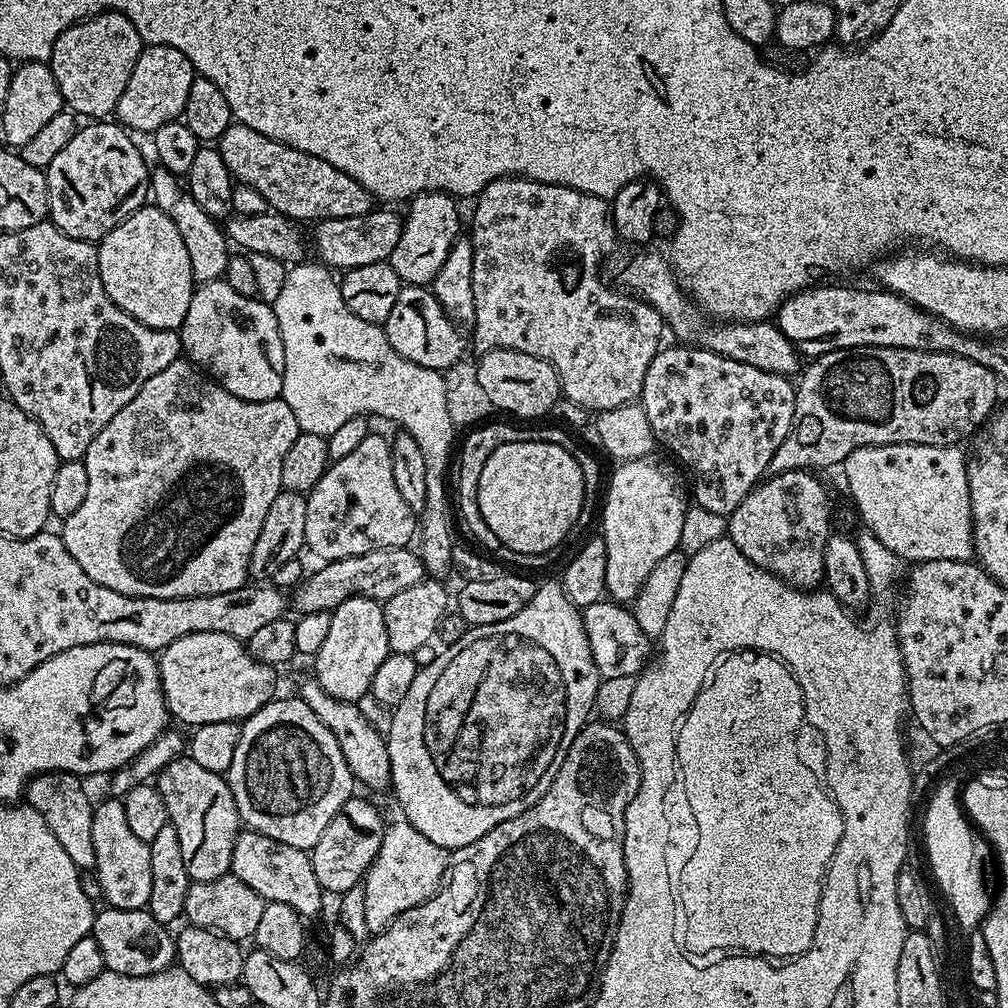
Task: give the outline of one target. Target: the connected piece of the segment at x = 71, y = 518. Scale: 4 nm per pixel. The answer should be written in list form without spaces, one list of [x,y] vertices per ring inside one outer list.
[[[187,359],[175,360],[166,370],[158,370],[150,382],[106,422],[106,426],[90,442],[90,450],[86,450],[83,461],[86,466],[87,489],[82,506],[74,510],[74,514],[63,517],[62,535],[66,550],[70,550],[74,562],[94,578],[102,586],[110,590],[118,590],[118,594],[127,596],[149,596],[150,598],[186,598],[187,596],[209,596],[210,594],[226,594],[230,590],[238,590],[249,583],[248,567],[254,554],[254,542],[258,542],[258,534],[262,530],[262,522],[266,522],[266,513],[270,510],[270,502],[278,498],[282,490],[282,458],[286,458],[286,450],[294,446],[294,438],[301,434],[298,422],[294,418],[294,410],[286,406],[283,398],[275,400],[243,400],[230,394],[215,380],[209,378]]]

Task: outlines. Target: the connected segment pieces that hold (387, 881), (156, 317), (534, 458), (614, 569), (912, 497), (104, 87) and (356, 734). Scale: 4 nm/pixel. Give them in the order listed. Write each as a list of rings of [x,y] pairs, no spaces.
[[[397,818],[393,824],[391,821],[384,829],[382,846],[362,881],[369,933],[386,931],[396,917],[436,895],[446,879],[449,863],[449,849],[434,846],[434,842],[408,820]]]
[[[154,206],[139,208],[134,214],[126,217],[110,234],[99,241],[98,270],[102,278],[102,286],[113,302],[126,314],[133,316],[151,328],[179,329],[186,318],[186,310],[190,310],[190,298],[194,291],[194,281],[190,270],[190,254],[186,254],[186,245],[182,243],[182,234],[178,234],[178,226],[162,214]]]
[[[510,442],[498,446],[486,466],[482,466],[482,478],[478,478],[478,510],[486,518],[486,526],[494,530],[501,545],[523,556],[537,556],[543,552],[556,552],[559,544],[572,532],[580,520],[584,508],[584,479],[580,463],[562,446],[550,442]]]
[[[651,455],[617,463],[612,481],[606,484],[608,497],[604,500],[602,529],[606,542],[606,592],[616,603],[625,606],[636,599],[650,570],[654,570],[666,554],[681,547],[684,523],[688,520],[690,492],[686,480],[680,477],[681,469],[671,459],[656,459]]]
[[[871,444],[865,448],[854,450],[844,459],[842,471],[844,480],[848,483],[848,492],[852,495],[852,500],[856,503],[856,512],[860,515],[860,520],[872,531],[872,536],[864,532],[861,536],[855,537],[856,545],[860,548],[862,562],[866,562],[866,574],[872,583],[873,593],[884,592],[896,580],[896,575],[900,572],[900,560],[912,560],[913,565],[925,564],[931,560],[972,560],[974,549],[972,547],[972,511],[970,510],[970,486],[968,485],[968,466],[965,453],[960,453],[961,449],[956,446],[939,448],[938,446],[926,446],[925,444]]]
[[[99,12],[79,24],[71,24],[65,32],[58,34],[58,42],[54,42],[50,61],[65,105],[80,118],[111,117],[118,106],[118,98],[122,98],[122,90],[126,90],[126,82],[130,82],[130,70],[134,70],[134,62],[138,62],[141,51],[142,41],[134,22],[130,22],[130,18],[121,12]]]
[[[308,678],[308,681],[301,686],[298,696],[306,702],[306,706],[310,706],[310,710],[314,710],[316,717],[334,734],[342,750],[342,758],[346,758],[346,766],[350,766],[353,781],[357,785],[365,784],[376,792],[382,791],[383,788],[387,789],[392,782],[392,771],[386,736],[385,733],[374,730],[370,722],[366,722],[359,703],[330,698],[330,694],[322,690],[322,686],[315,678]]]

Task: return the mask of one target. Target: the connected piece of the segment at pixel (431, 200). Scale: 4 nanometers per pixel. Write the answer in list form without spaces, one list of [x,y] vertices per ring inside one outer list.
[[[424,192],[407,205],[408,216],[406,212],[403,217],[404,229],[398,238],[398,246],[394,246],[390,261],[394,274],[398,274],[401,282],[428,286],[438,270],[442,270],[442,262],[446,262],[450,246],[454,246],[461,235],[460,212],[456,204],[457,201],[446,192]]]

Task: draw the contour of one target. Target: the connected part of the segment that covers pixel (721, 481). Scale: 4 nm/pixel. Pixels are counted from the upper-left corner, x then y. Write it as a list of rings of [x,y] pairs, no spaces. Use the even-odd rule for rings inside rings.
[[[661,347],[650,362],[638,403],[646,410],[646,418],[650,422],[650,430],[654,430],[657,445],[661,449],[669,448],[673,452],[671,455],[696,475],[690,480],[695,507],[697,504],[712,516],[727,518],[742,502],[742,498],[749,496],[752,489],[765,479],[770,458],[774,458],[774,450],[782,446],[792,425],[796,390],[787,376],[758,370],[758,366],[746,366],[746,362],[734,362],[704,348],[675,347]]]

